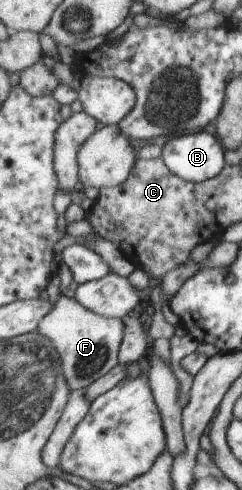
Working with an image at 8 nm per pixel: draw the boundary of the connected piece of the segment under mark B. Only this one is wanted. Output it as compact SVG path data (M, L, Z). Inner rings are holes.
M208 130L174 136L162 145L161 159L176 176L199 183L220 174L224 150Z

